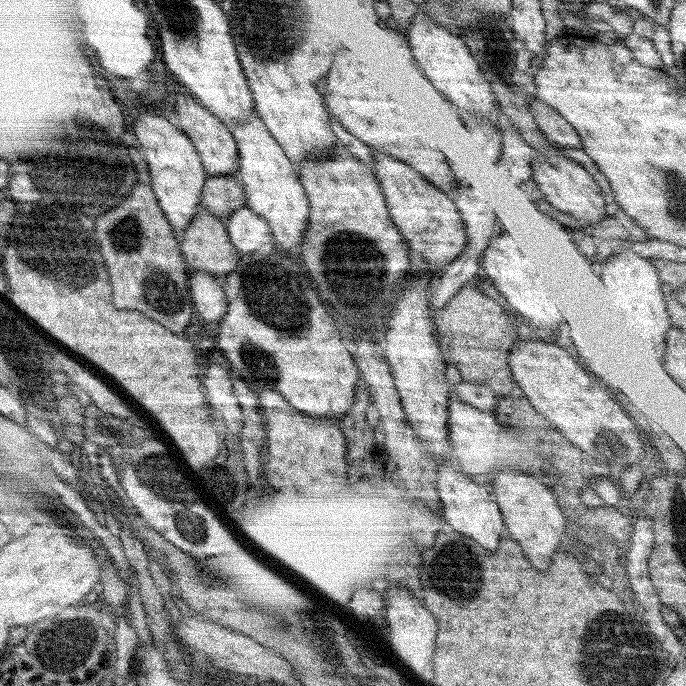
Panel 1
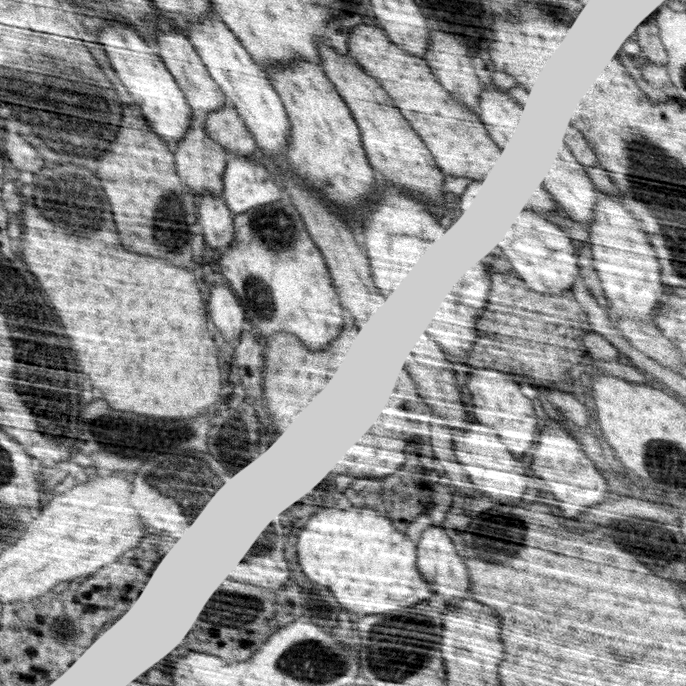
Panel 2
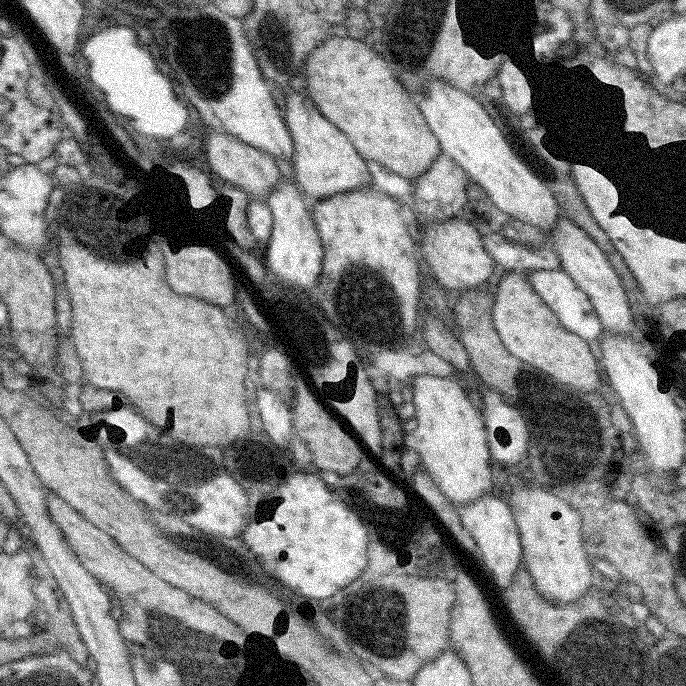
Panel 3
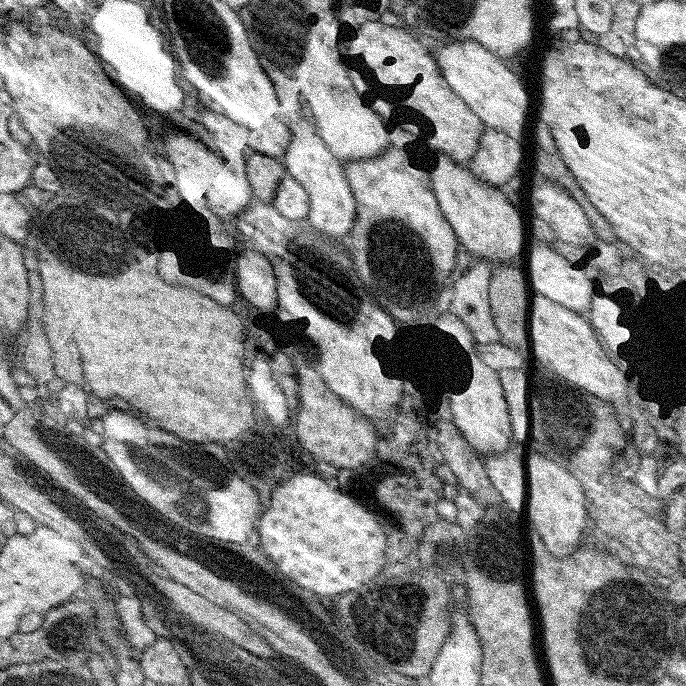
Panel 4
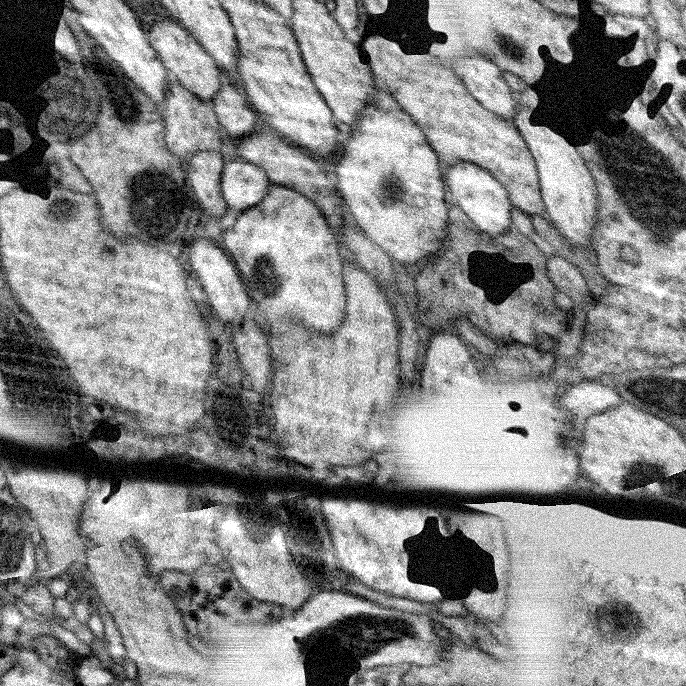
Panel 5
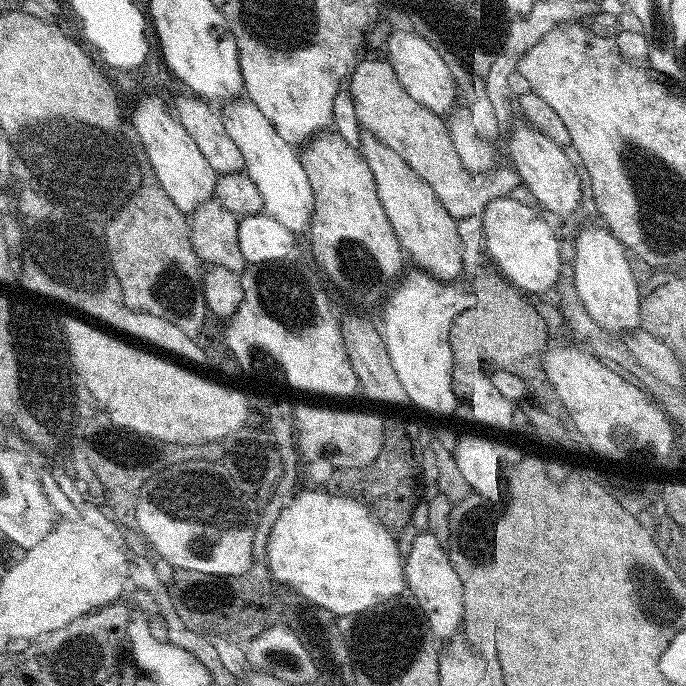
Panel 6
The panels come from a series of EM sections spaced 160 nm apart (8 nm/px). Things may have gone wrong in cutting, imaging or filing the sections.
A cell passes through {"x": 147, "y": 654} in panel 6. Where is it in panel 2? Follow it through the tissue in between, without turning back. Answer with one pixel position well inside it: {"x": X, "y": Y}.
{"x": 303, "y": 660}

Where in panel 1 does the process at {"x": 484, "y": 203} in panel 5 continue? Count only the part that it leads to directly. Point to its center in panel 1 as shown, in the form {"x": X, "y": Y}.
{"x": 517, "y": 272}

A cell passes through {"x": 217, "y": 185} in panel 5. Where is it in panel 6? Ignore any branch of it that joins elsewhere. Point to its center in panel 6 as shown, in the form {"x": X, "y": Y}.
{"x": 222, "y": 288}

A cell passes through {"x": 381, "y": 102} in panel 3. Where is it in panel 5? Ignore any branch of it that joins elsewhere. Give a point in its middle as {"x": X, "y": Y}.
{"x": 460, "y": 130}

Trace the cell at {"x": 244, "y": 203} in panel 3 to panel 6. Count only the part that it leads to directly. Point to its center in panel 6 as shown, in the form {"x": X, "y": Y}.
{"x": 239, "y": 192}

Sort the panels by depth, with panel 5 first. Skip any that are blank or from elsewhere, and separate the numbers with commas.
5, 2, 6, 1, 4, 3

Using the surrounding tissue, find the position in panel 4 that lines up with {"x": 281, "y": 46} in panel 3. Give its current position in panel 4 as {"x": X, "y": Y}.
{"x": 287, "y": 51}

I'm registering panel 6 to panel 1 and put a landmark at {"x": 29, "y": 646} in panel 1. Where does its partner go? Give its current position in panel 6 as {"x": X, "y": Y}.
{"x": 32, "y": 661}

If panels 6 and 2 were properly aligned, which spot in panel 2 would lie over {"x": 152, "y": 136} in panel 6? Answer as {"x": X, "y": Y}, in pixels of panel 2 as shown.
{"x": 138, "y": 88}

